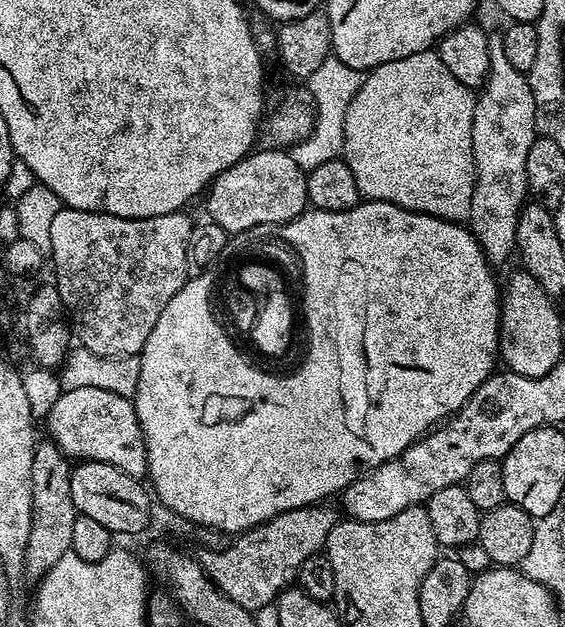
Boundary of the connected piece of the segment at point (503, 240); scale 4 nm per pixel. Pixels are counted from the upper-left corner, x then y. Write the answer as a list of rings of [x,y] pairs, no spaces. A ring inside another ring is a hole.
[[[501,41],[490,43],[488,56],[488,76],[486,83],[480,87],[474,103],[472,116],[472,156],[474,157],[474,191],[472,208],[468,219],[468,229],[480,244],[487,262],[497,264],[506,262],[515,253],[516,224],[523,206],[528,202],[526,189],[526,165],[528,148],[532,148],[534,139],[540,130],[540,102],[536,97],[535,87],[525,73],[512,68],[508,56],[504,56]]]

